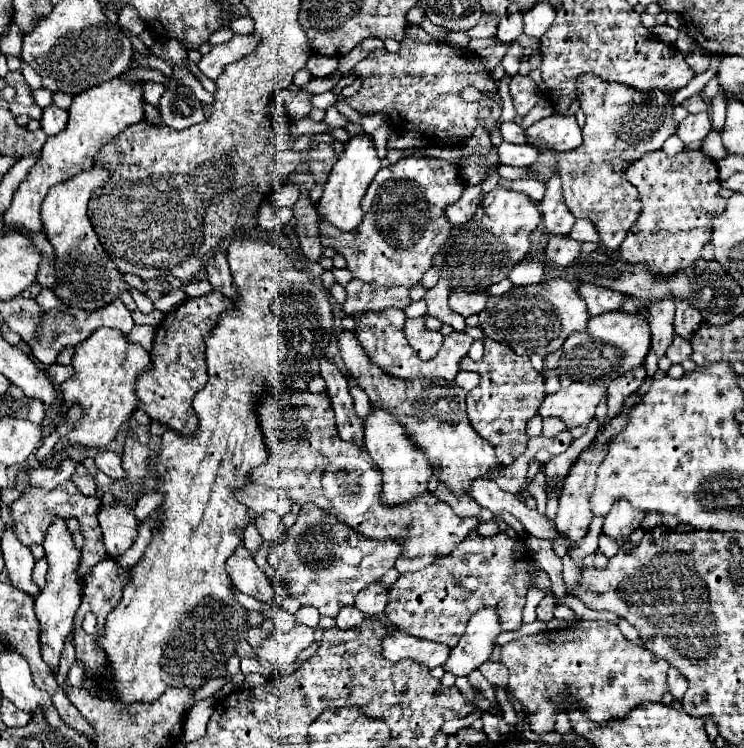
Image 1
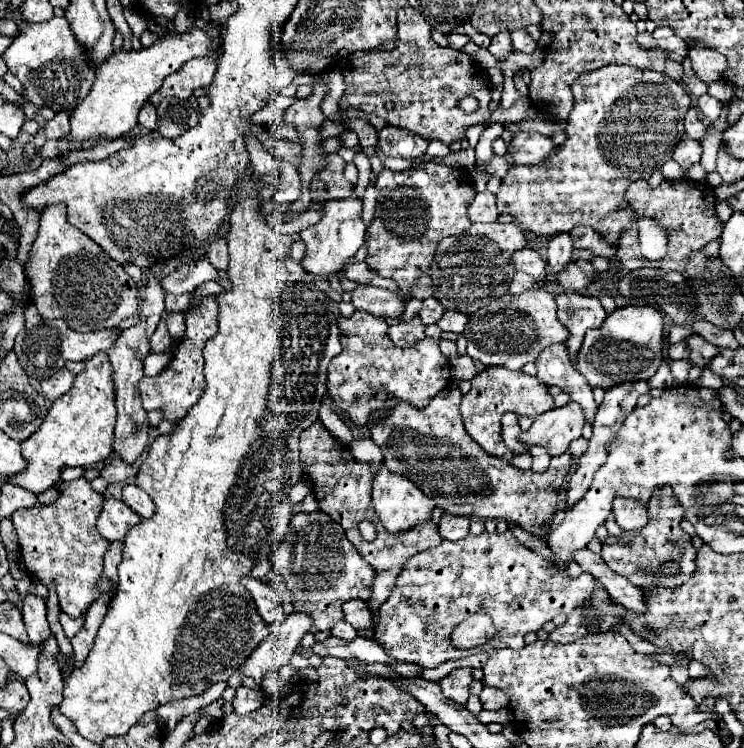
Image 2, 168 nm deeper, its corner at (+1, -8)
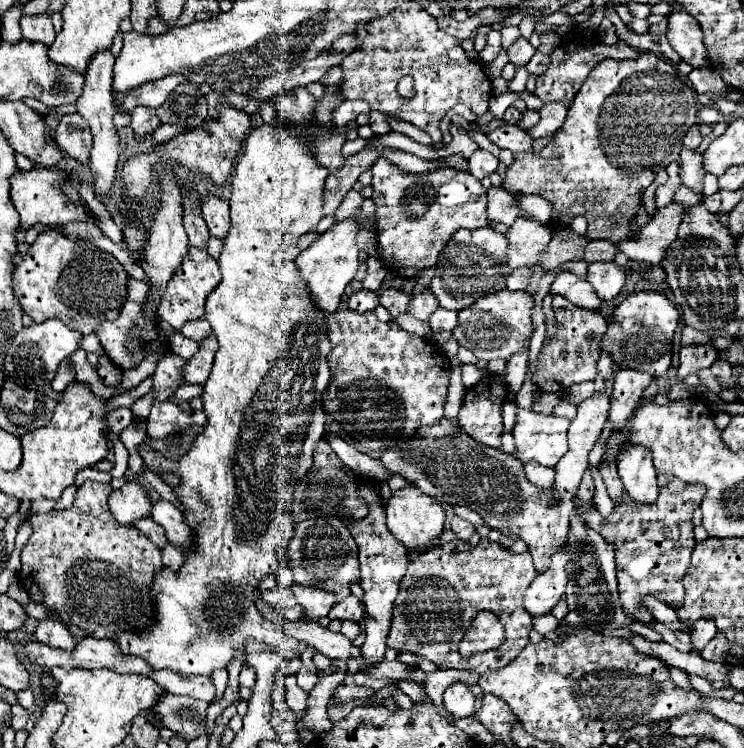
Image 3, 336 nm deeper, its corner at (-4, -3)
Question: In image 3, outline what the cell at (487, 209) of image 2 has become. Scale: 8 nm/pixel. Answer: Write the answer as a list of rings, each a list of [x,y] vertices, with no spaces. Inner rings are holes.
[[[502,187],[488,189],[488,219],[490,219],[490,223],[512,225],[516,221],[516,217],[520,217],[520,215],[522,215],[522,211],[518,209],[518,203],[512,197],[512,193],[508,193]]]

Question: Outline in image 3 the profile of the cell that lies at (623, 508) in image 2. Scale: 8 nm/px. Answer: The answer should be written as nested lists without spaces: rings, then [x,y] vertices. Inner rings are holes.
[[[626,445],[616,455],[618,475],[632,499],[638,503],[652,503],[658,495],[656,469],[652,463],[652,453],[642,445]]]

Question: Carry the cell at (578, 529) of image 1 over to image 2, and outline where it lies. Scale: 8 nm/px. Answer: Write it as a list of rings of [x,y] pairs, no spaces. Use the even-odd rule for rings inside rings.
[[[625,382],[625,384],[619,384],[615,388],[609,388],[605,392],[605,400],[603,404],[599,406],[597,410],[597,416],[595,416],[595,422],[593,422],[593,436],[589,440],[589,448],[587,452],[579,458],[575,470],[569,474],[569,488],[565,490],[565,508],[563,510],[571,510],[587,492],[587,488],[591,486],[591,480],[593,480],[593,474],[595,470],[607,460],[607,452],[609,452],[609,446],[615,438],[615,434],[619,432],[619,428],[623,426],[623,420],[633,412],[633,408],[637,406],[637,398],[641,394],[647,394],[649,392],[649,384],[647,382]]]

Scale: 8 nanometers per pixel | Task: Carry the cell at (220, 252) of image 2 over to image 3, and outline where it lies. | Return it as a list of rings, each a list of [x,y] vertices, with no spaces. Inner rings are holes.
[[[206,193],[202,199],[202,215],[212,235],[216,235],[218,239],[224,239],[224,235],[228,235],[230,211],[226,199],[216,197],[214,193]]]

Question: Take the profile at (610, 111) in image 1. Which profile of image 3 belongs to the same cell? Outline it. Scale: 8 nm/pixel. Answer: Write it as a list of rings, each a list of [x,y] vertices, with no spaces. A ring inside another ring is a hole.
[[[640,53],[632,61],[604,59],[604,63],[598,63],[590,71],[588,79],[576,93],[566,121],[554,133],[552,141],[540,153],[516,155],[514,165],[506,171],[506,181],[502,187],[548,199],[554,207],[550,219],[552,227],[568,227],[576,215],[584,215],[588,217],[588,239],[608,239],[612,243],[620,243],[630,239],[630,221],[638,211],[642,193],[648,189],[660,169],[666,169],[668,163],[680,157],[682,137],[692,125],[696,125],[696,117],[696,93],[668,59],[654,53]],[[614,213],[620,215],[616,219],[604,217]]]

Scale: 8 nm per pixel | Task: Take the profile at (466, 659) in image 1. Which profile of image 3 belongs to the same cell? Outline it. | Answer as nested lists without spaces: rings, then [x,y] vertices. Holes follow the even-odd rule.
[[[454,683],[444,691],[444,707],[454,719],[474,715],[474,695],[464,683]]]

